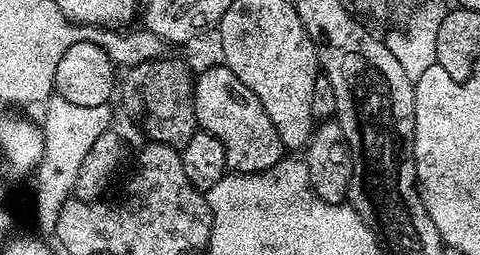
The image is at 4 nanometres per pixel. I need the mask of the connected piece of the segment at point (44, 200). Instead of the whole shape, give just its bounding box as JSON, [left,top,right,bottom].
[33,95,111,237]

